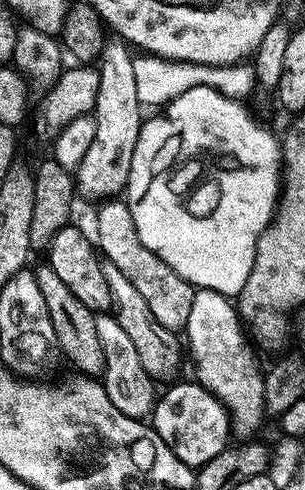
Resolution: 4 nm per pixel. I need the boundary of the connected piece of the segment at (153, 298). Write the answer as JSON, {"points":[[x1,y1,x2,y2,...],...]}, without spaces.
{"points":[[111,199,103,202,98,211,98,237,96,245,101,256,120,270,120,275,136,287,136,292,148,303,148,311,152,311,152,319,160,323,168,331,181,334,188,323,188,315,192,315,192,299,195,286,184,280,160,255,148,251,140,243,140,235,136,231,136,223,132,223,132,211,129,204,122,199]]}

